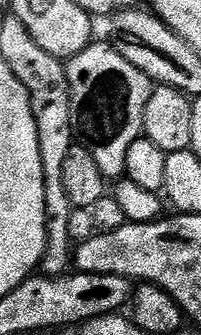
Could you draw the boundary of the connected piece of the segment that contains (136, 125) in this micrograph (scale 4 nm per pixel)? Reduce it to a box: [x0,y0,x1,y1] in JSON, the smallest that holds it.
[65,42,153,177]

